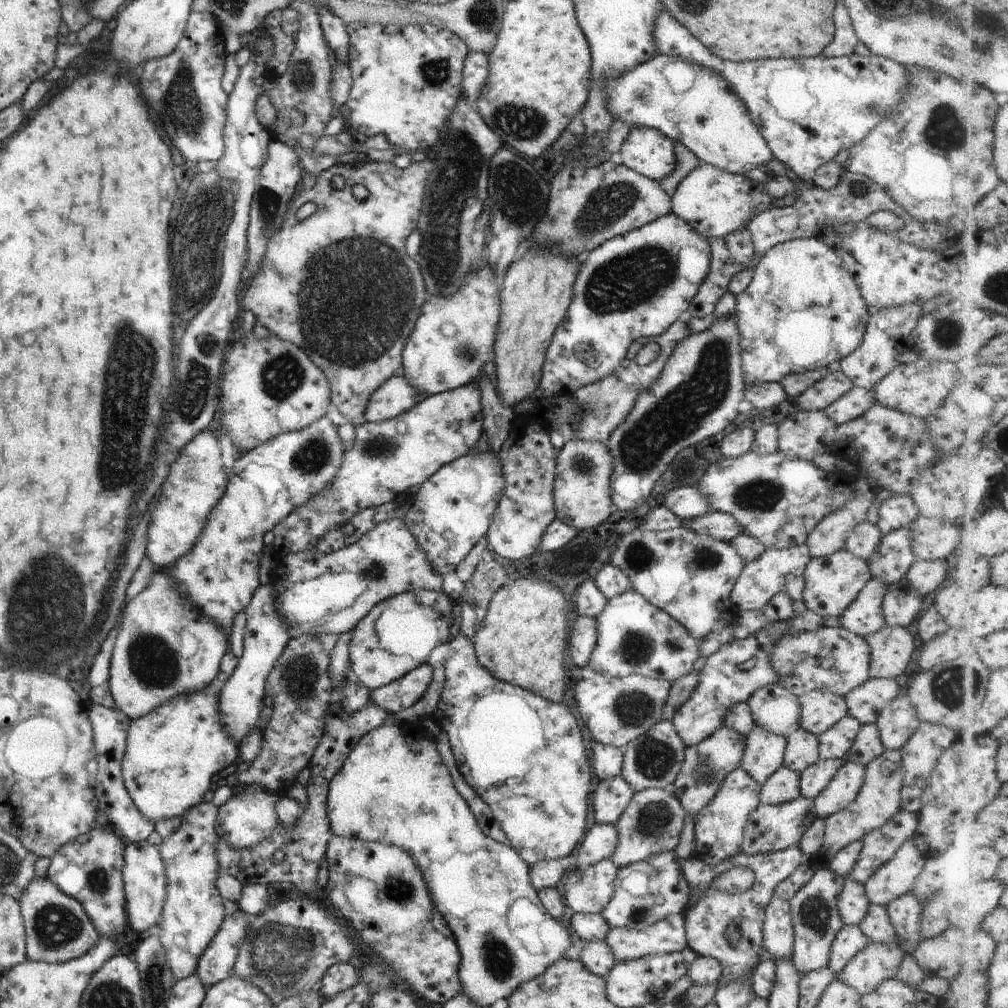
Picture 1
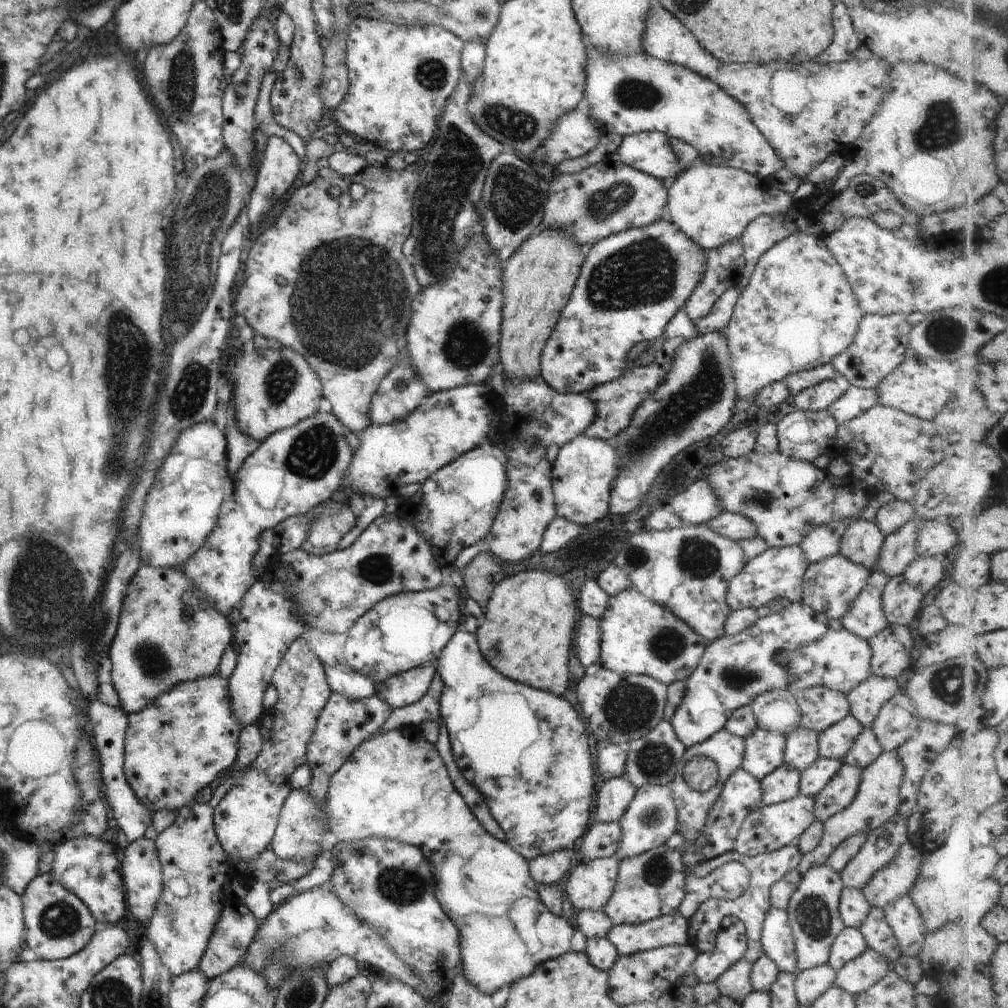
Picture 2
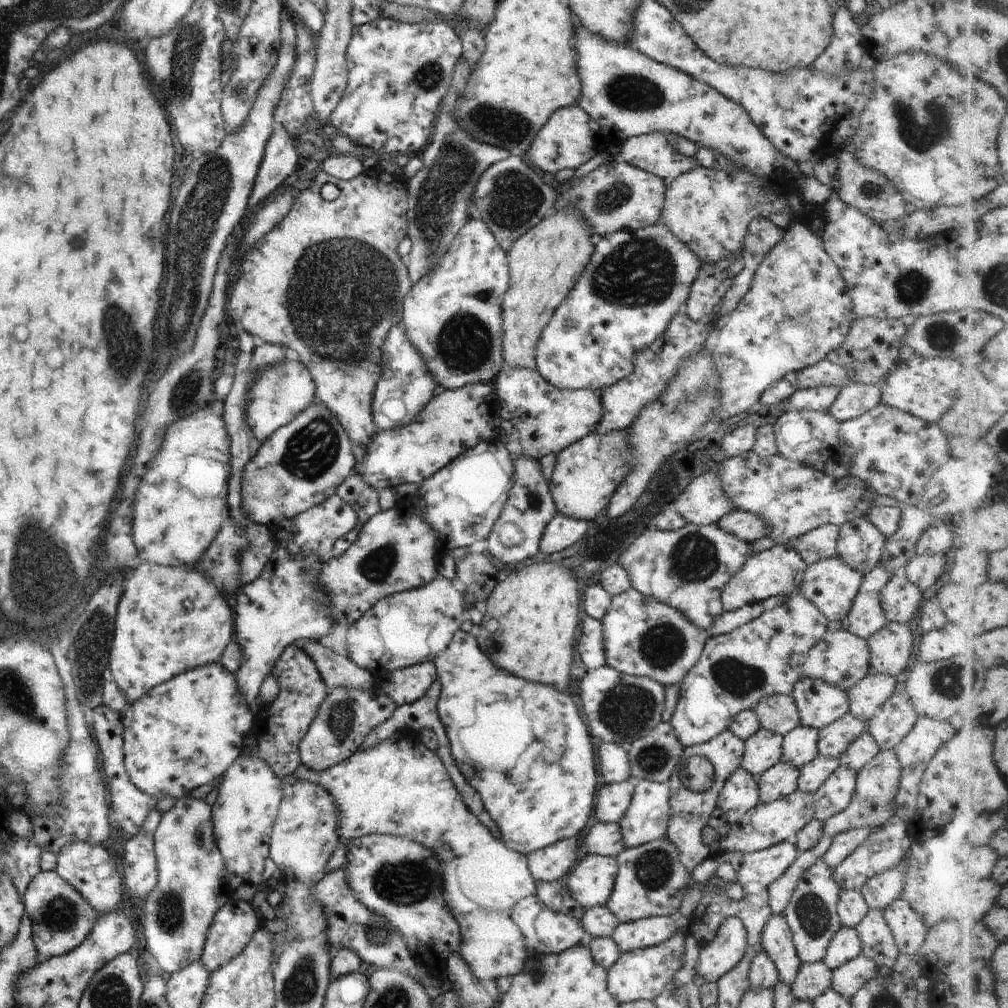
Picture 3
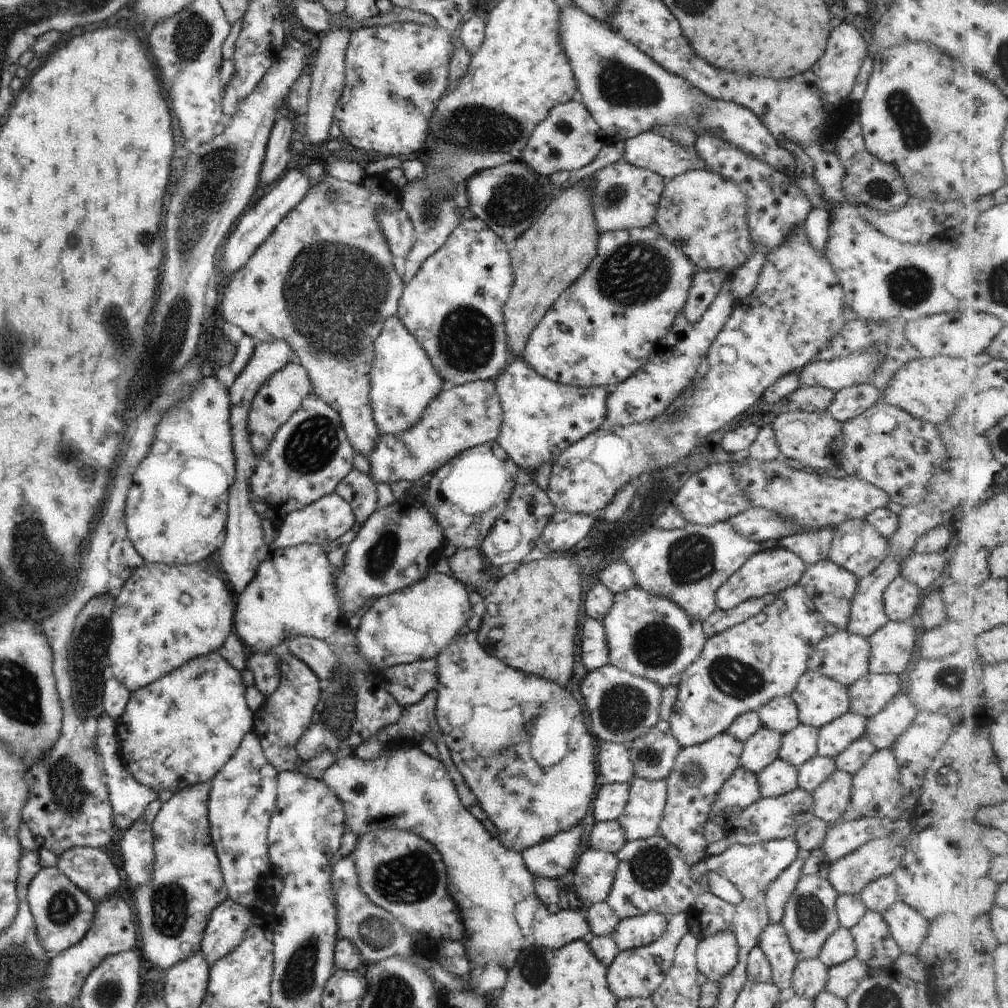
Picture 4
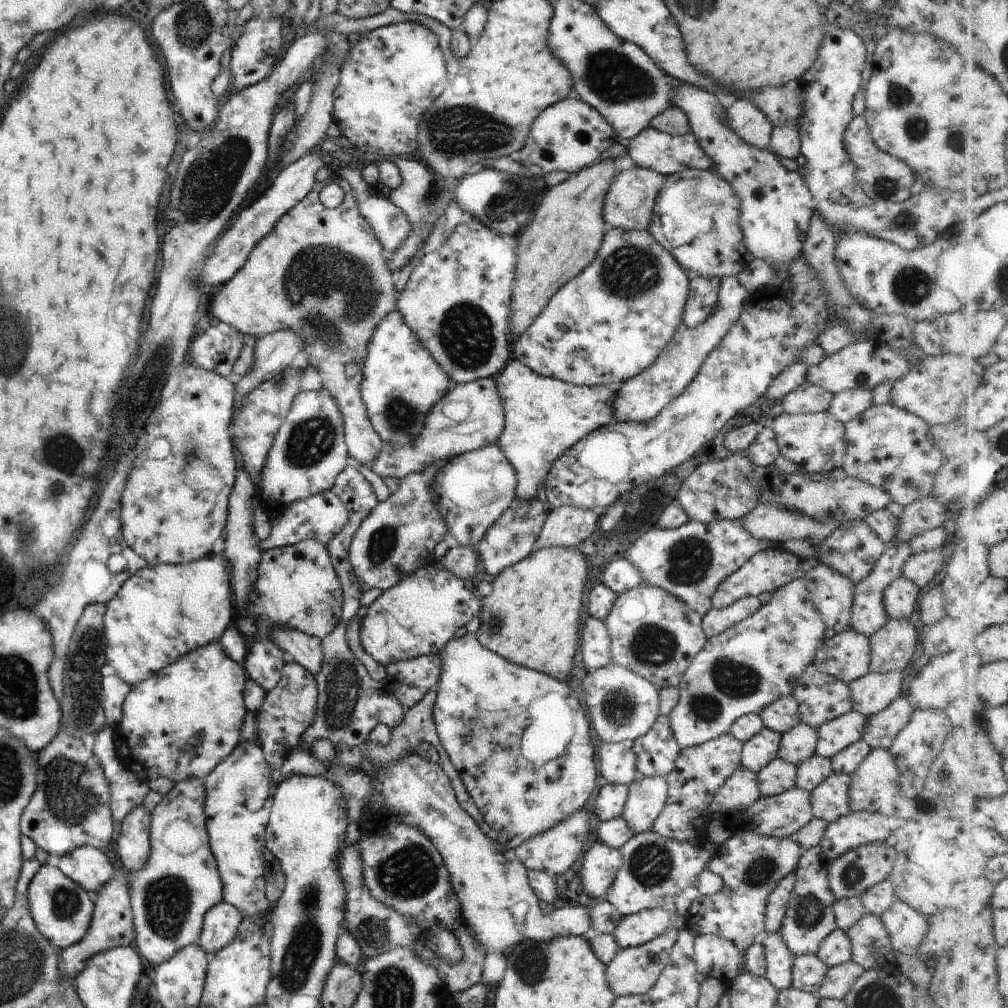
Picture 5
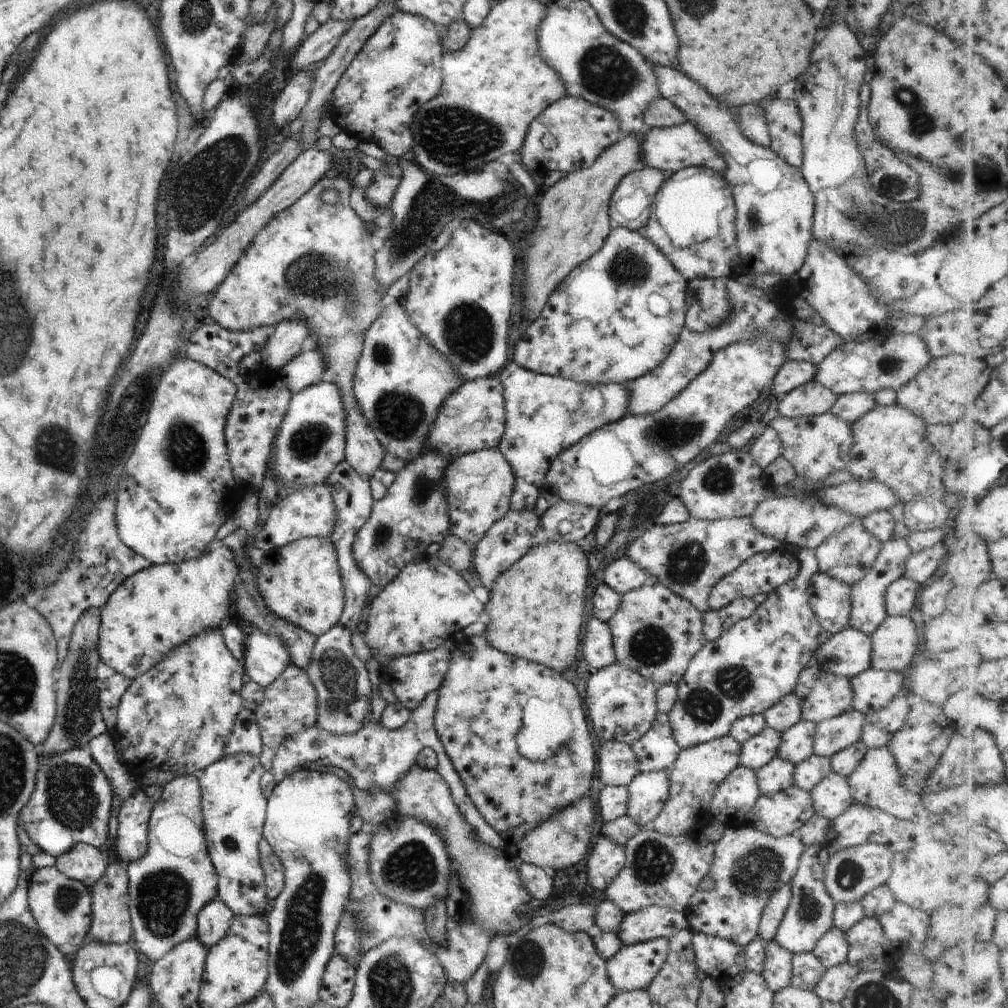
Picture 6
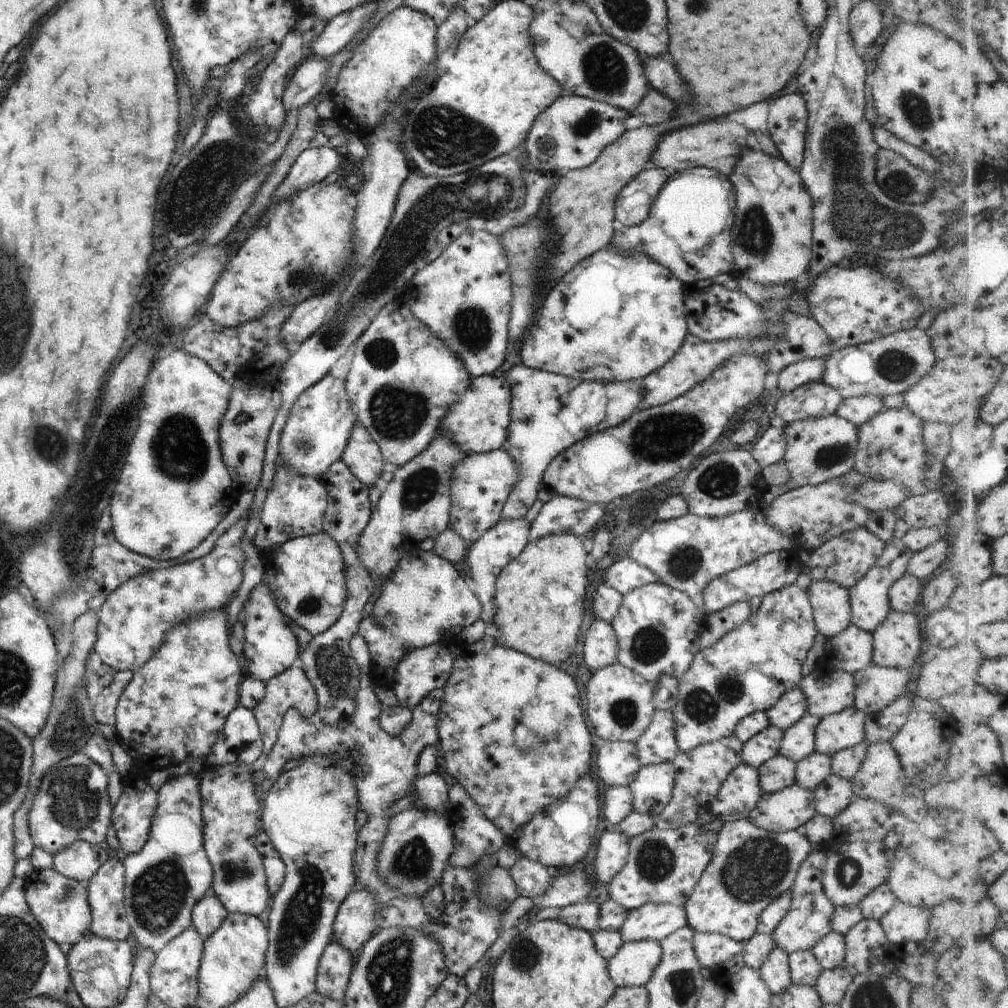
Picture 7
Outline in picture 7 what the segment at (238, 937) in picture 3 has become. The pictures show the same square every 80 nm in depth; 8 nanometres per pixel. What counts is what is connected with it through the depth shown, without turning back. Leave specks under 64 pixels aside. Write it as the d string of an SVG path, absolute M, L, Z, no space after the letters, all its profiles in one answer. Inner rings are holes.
M213 892L208 893L193 906L192 927L205 941L219 929L219 926L222 926L228 913L220 899Z

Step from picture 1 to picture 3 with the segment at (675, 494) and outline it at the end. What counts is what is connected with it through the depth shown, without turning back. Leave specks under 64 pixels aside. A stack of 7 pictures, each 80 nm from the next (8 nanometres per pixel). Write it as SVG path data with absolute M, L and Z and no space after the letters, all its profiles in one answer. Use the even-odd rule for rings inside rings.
M712 471L694 478L672 506L687 523L695 526L718 523L734 511L734 504L724 494L720 478Z

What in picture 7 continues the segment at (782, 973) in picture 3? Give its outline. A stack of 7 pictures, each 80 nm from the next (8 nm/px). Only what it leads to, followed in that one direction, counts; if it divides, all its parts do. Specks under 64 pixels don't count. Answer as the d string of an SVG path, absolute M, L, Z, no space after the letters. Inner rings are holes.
M774 947L759 968L762 980L772 994L778 994L793 984L789 973L789 954Z

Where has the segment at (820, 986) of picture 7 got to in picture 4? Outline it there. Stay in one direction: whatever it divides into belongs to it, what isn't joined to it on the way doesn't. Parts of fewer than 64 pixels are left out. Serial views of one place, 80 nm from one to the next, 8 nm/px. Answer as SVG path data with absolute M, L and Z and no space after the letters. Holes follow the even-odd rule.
M858 957L829 968L826 992L845 1001L867 975L868 969Z

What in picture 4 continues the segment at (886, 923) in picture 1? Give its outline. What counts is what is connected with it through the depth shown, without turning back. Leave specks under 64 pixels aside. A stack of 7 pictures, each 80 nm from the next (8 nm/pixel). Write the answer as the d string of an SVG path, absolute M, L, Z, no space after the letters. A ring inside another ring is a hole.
M867 910L850 932L856 943L856 957L870 969L892 967L902 953L880 913Z

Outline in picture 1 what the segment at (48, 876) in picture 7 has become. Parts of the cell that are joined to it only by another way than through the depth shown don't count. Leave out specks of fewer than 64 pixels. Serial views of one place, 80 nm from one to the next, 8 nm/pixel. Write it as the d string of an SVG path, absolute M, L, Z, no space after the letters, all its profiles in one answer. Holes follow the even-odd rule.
M48 878L32 880L18 901L24 919L28 960L65 963L84 956L98 944L101 936L82 905L58 890Z

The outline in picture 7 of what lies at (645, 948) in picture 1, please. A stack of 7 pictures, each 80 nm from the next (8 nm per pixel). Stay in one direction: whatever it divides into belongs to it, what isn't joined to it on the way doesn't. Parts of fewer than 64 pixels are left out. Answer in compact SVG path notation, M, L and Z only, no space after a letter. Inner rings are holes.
M646 903L628 913L619 933L624 942L661 941L686 926L687 916L682 907L668 903Z

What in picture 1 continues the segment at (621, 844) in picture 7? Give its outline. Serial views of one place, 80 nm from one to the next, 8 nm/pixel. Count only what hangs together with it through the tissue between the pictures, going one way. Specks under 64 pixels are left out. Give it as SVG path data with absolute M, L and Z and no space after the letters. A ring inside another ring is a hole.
M610 860L575 869L564 882L566 904L575 913L601 914L615 891L618 867Z

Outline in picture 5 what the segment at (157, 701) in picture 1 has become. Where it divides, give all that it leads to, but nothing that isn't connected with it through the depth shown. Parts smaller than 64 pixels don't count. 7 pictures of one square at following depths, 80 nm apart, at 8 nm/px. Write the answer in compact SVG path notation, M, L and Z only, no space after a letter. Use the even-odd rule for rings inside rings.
M210 554L204 558L181 565L146 565L131 574L121 589L106 603L103 616L105 659L116 670L126 684L137 685L164 667L175 663L187 652L210 643L218 643L220 637L232 624L232 600L229 568L221 554Z

